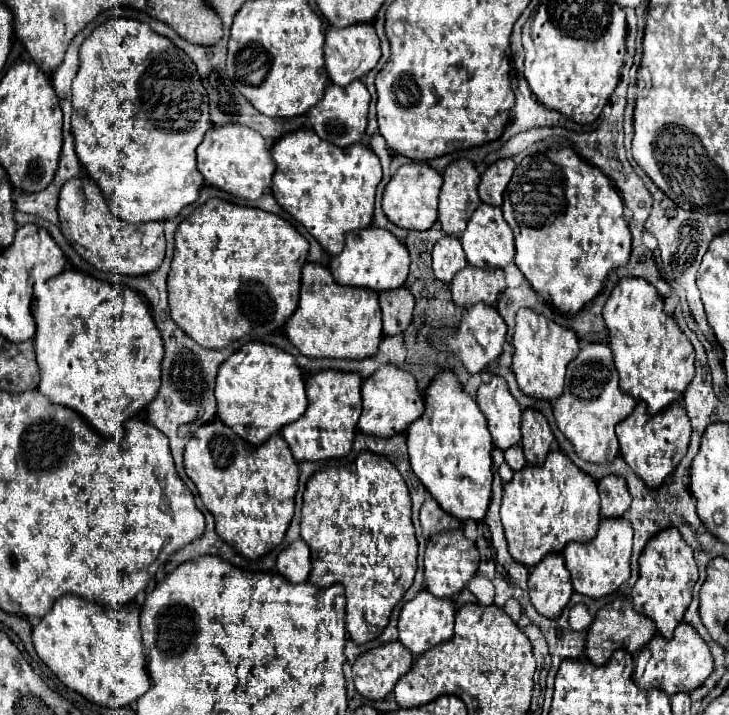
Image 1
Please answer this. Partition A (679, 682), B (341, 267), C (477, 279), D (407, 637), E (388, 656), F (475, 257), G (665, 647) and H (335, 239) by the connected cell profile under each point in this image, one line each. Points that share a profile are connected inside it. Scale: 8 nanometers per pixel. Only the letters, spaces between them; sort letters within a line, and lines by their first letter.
A G
B
C
D
E
F
H

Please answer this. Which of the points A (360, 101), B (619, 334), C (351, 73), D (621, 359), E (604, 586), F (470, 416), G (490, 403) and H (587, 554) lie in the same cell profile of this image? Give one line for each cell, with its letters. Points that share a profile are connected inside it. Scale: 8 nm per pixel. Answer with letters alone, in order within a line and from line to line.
A
B D
C
E H
F
G

